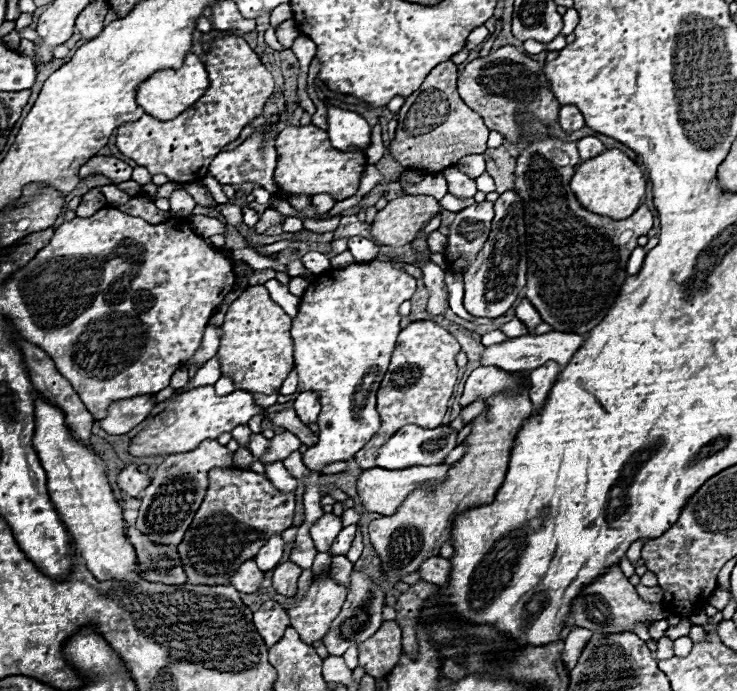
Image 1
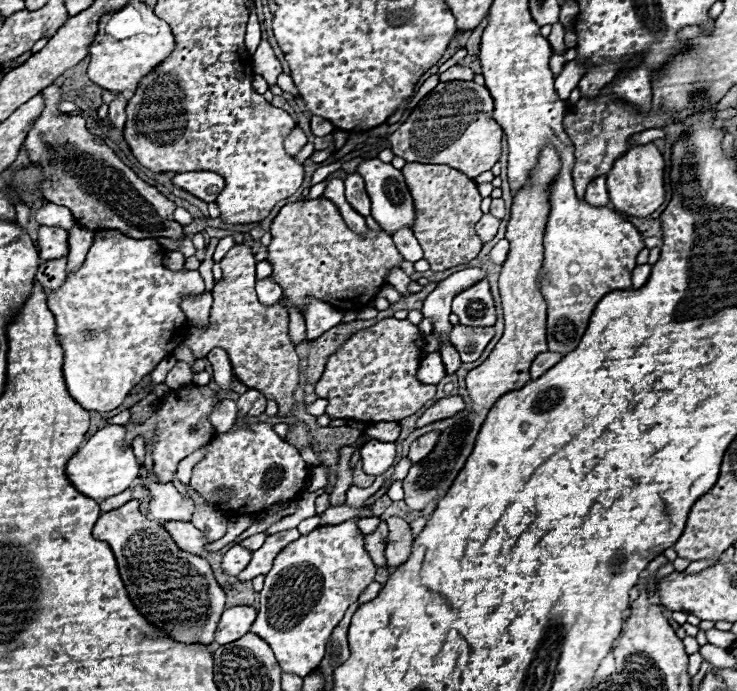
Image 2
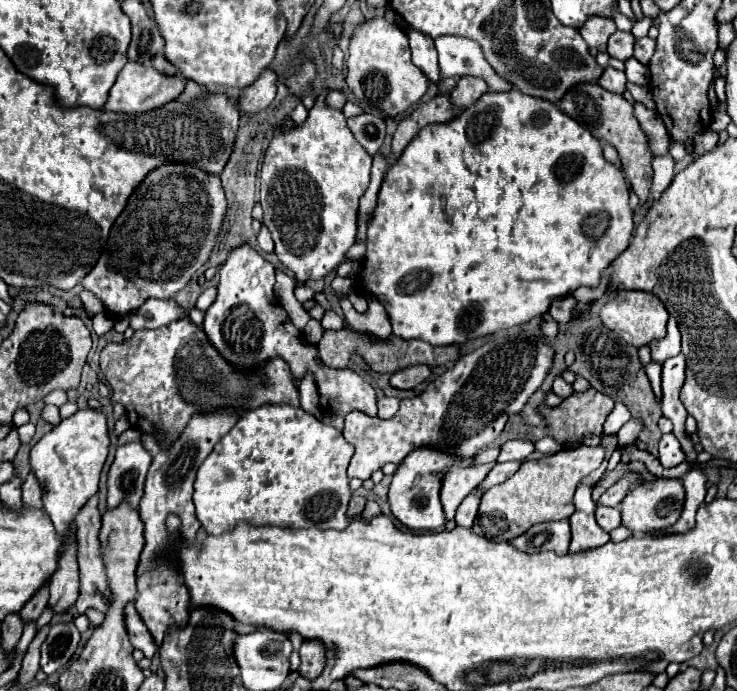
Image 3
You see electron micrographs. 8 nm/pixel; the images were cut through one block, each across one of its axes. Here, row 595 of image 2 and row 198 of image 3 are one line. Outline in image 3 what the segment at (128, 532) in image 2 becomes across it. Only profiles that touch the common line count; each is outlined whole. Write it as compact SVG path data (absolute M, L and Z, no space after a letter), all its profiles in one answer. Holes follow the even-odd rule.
M166 162L164 166L154 168L128 198L126 208L116 218L110 230L108 248L104 250L96 266L88 272L88 276L84 276L82 286L92 294L96 294L106 304L112 316L134 312L152 296L174 298L174 294L182 290L190 282L194 272L208 260L214 248L214 240L220 232L224 212L226 212L226 198L220 176L208 174L192 164L176 164L176 162Z

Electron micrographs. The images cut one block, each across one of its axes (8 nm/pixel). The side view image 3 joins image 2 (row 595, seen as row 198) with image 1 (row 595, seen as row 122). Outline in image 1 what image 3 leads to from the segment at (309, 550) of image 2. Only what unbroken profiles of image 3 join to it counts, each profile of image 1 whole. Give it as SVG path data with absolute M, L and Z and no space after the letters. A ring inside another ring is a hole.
M326 572L324 578L312 580L308 592L300 600L282 604L282 608L288 610L290 626L298 630L300 638L306 644L314 644L328 634L332 620L340 614L346 594L348 590L336 584L332 572Z

